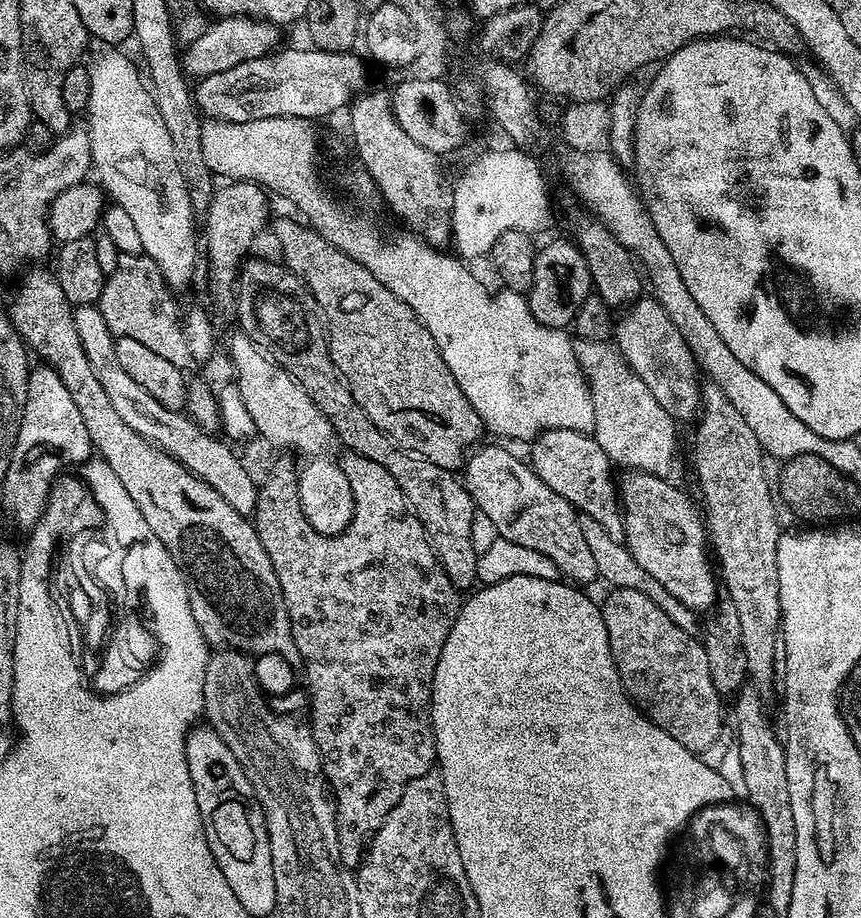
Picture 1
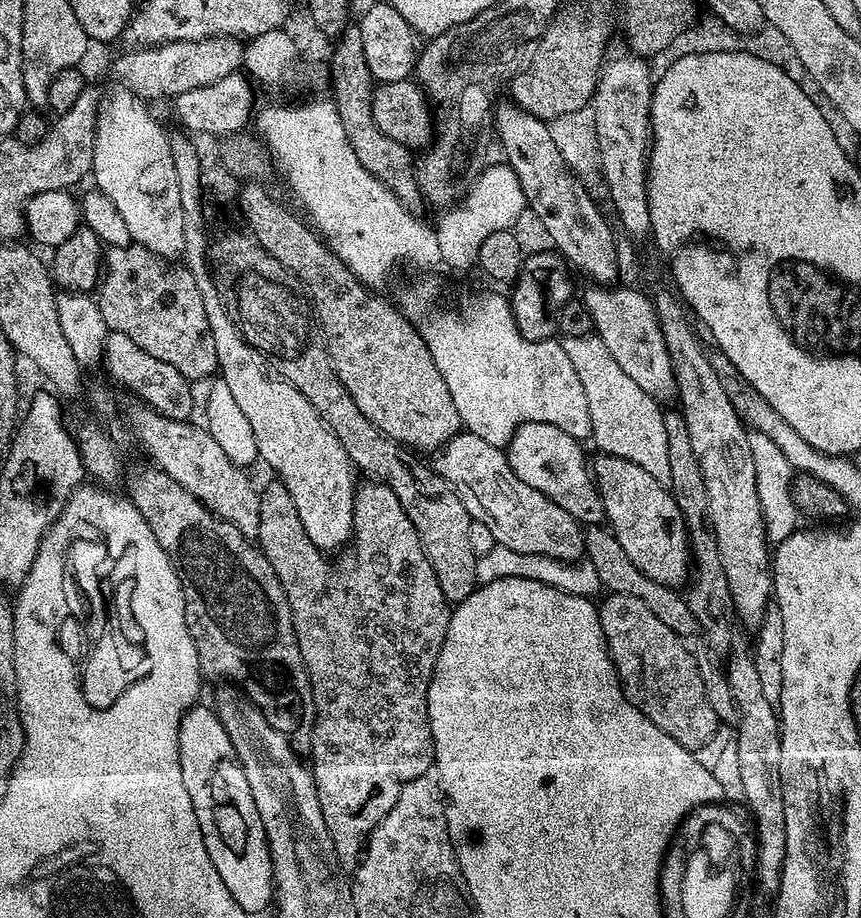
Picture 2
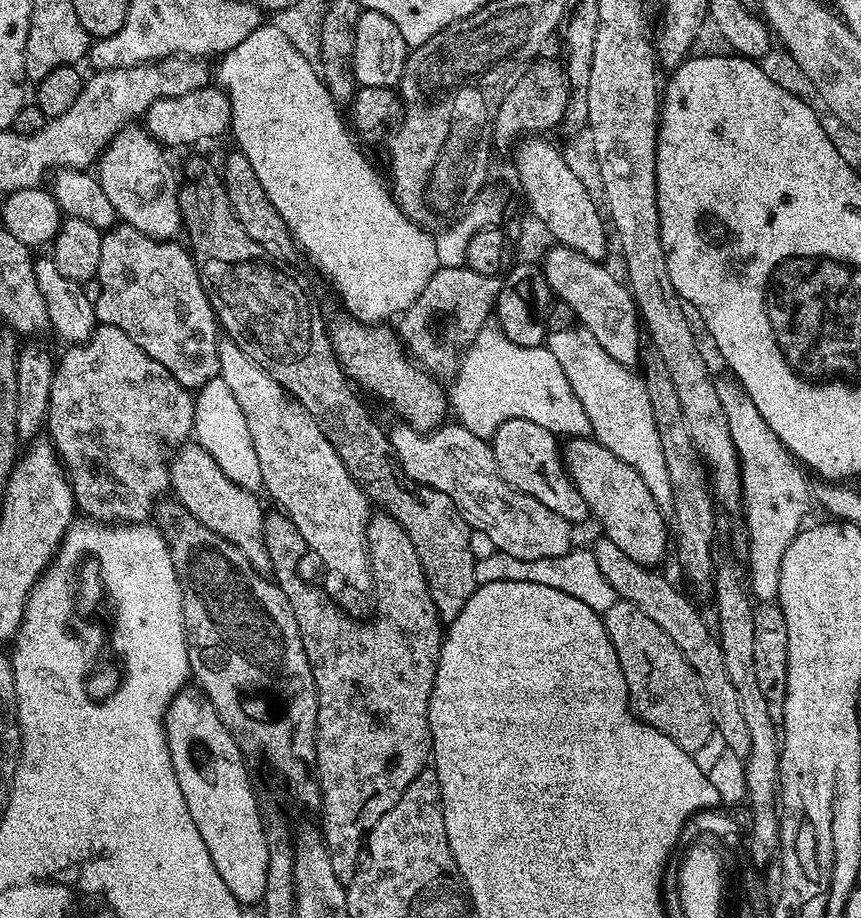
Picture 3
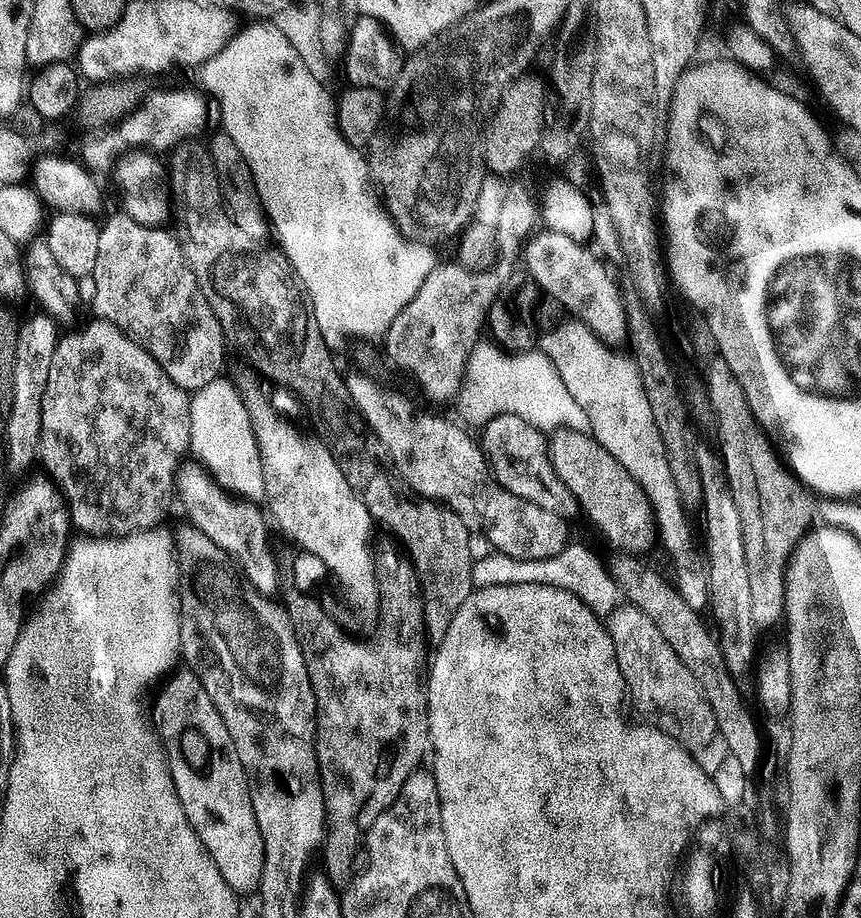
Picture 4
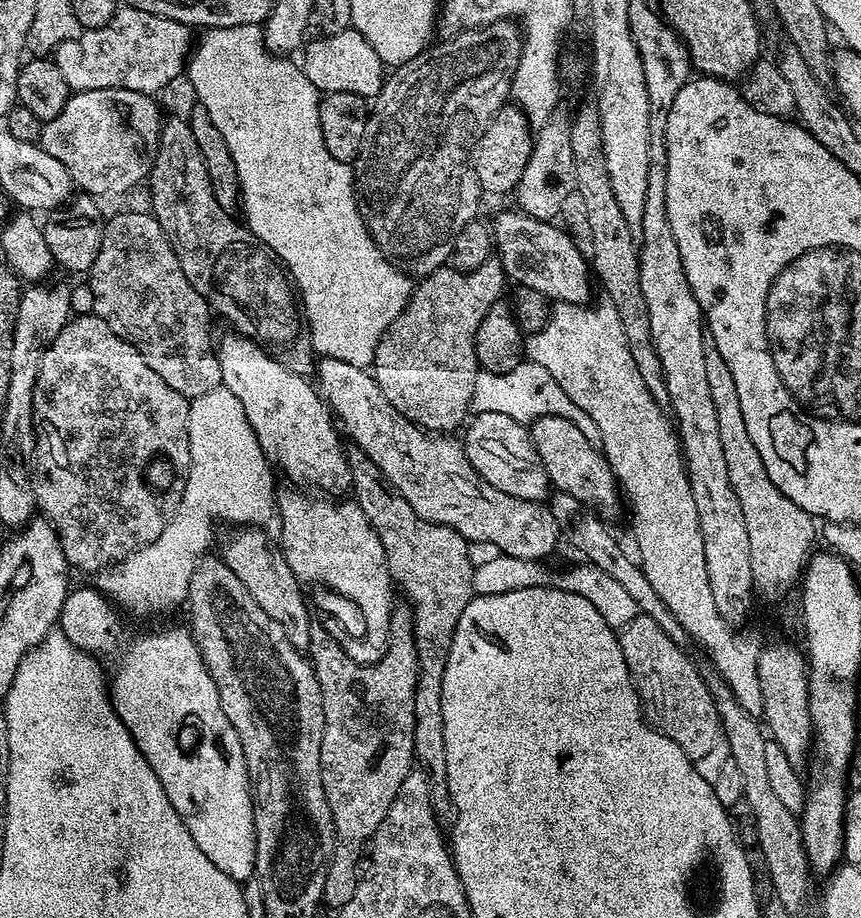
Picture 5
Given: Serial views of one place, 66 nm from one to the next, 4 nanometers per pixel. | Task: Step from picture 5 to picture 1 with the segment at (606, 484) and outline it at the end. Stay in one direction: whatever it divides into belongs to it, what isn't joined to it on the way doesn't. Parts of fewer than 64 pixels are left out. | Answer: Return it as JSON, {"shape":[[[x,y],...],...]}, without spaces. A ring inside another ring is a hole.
{"shape":[[[628,470],[624,477],[618,480],[618,495],[620,497],[620,511],[624,513],[624,539],[625,548],[669,594],[674,594],[682,606],[690,606],[696,613],[704,614],[715,605],[718,595],[718,576],[714,571],[714,560],[710,555],[710,541],[706,531],[705,521],[699,507],[692,505],[692,500],[680,488],[671,484],[671,479],[655,476],[649,472]]]}

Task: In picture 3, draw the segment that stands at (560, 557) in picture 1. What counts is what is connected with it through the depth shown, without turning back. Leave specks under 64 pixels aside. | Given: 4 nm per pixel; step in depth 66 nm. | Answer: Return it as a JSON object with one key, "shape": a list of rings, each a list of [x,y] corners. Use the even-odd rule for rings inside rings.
{"shape":[[[403,422],[397,425],[396,429],[391,429],[390,439],[399,471],[411,483],[433,488],[451,498],[469,525],[475,531],[484,532],[490,537],[490,542],[494,542],[497,552],[511,554],[513,558],[533,560],[534,558],[558,558],[572,551],[573,525],[569,524],[566,518],[554,514],[550,506],[542,506],[538,498],[530,494],[522,494],[517,488],[508,485],[500,476],[491,443],[487,439],[476,437],[459,422],[445,422],[439,428],[431,430],[412,428]]]}

